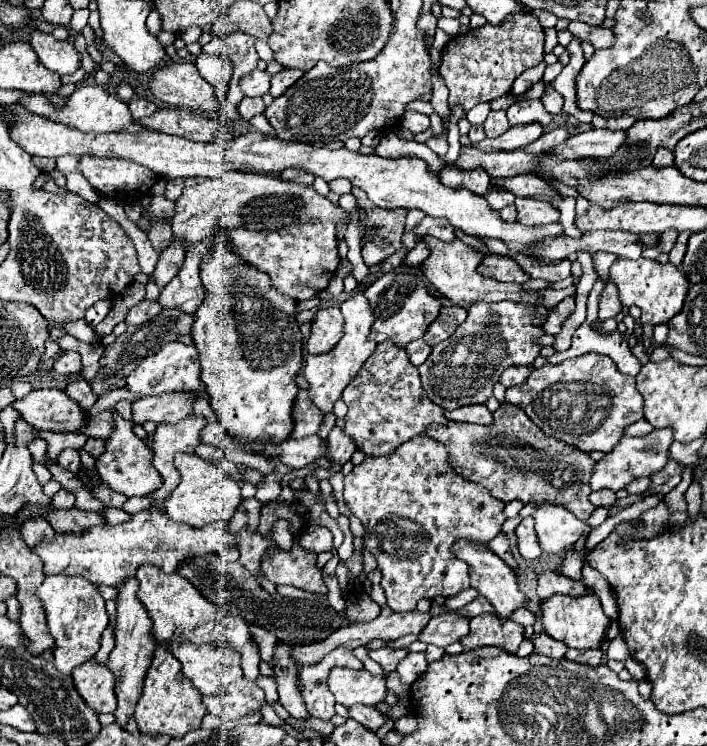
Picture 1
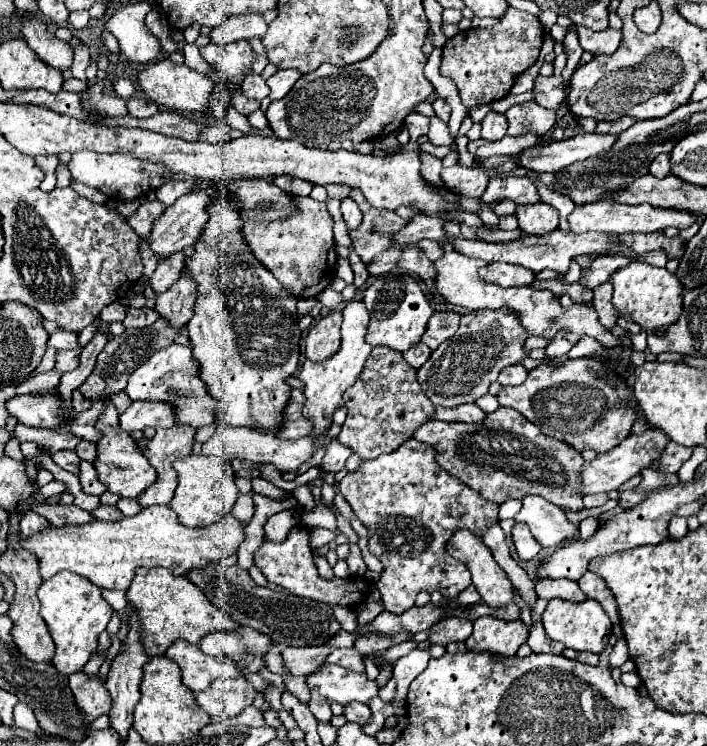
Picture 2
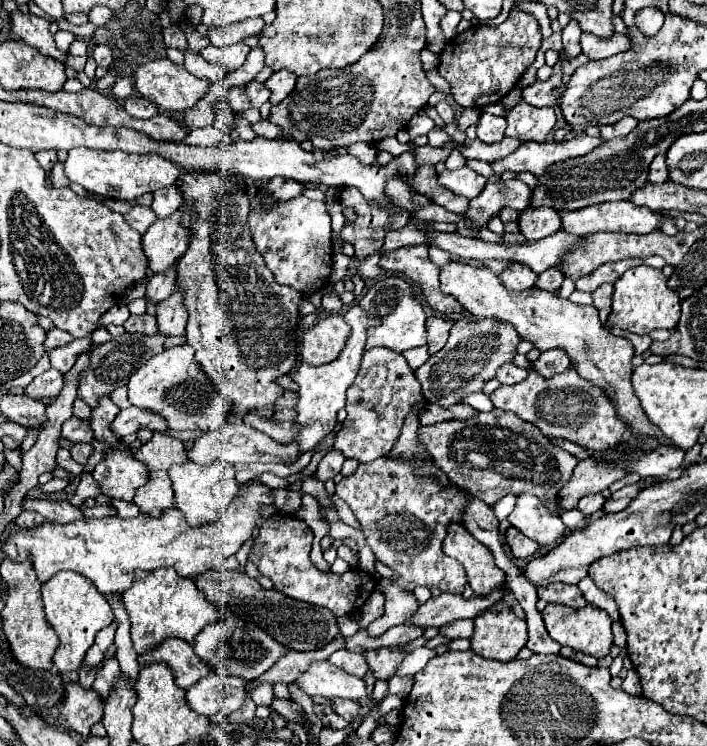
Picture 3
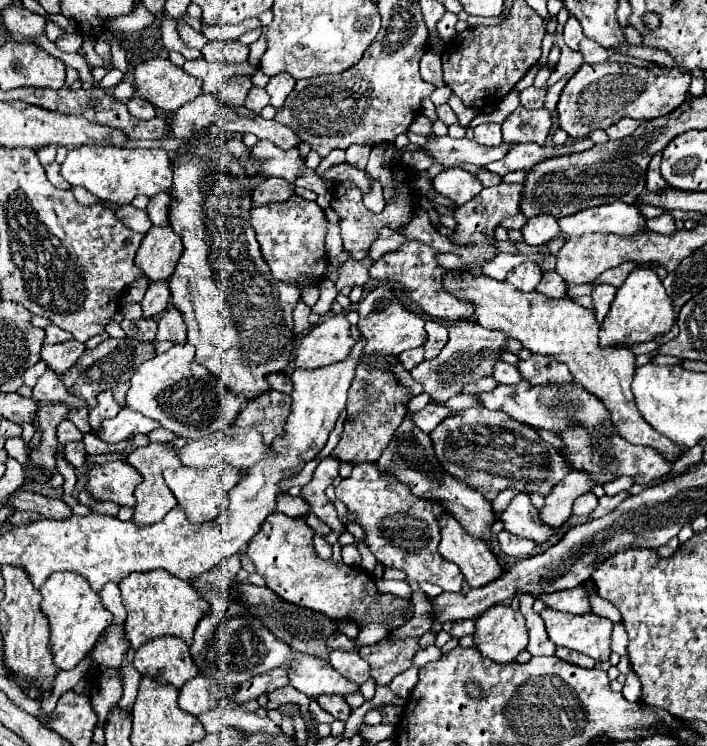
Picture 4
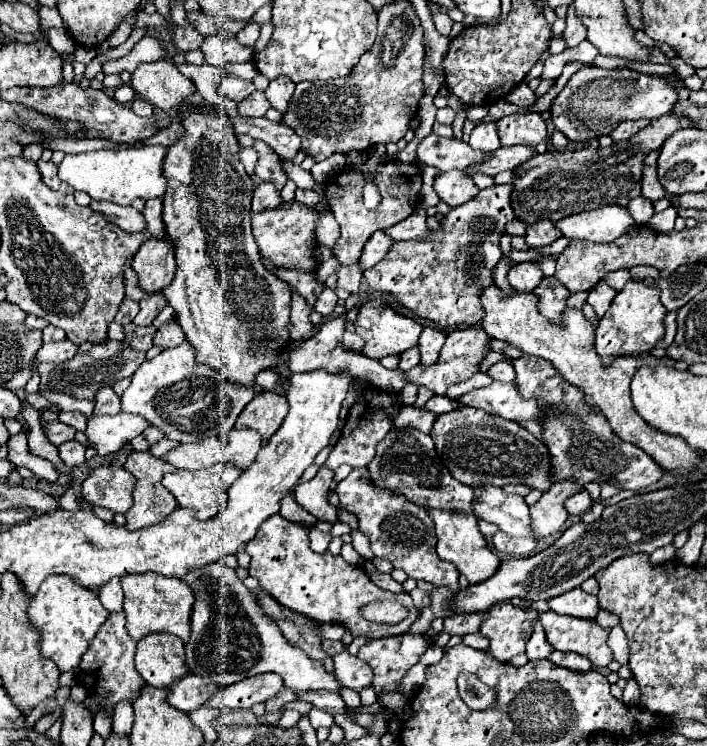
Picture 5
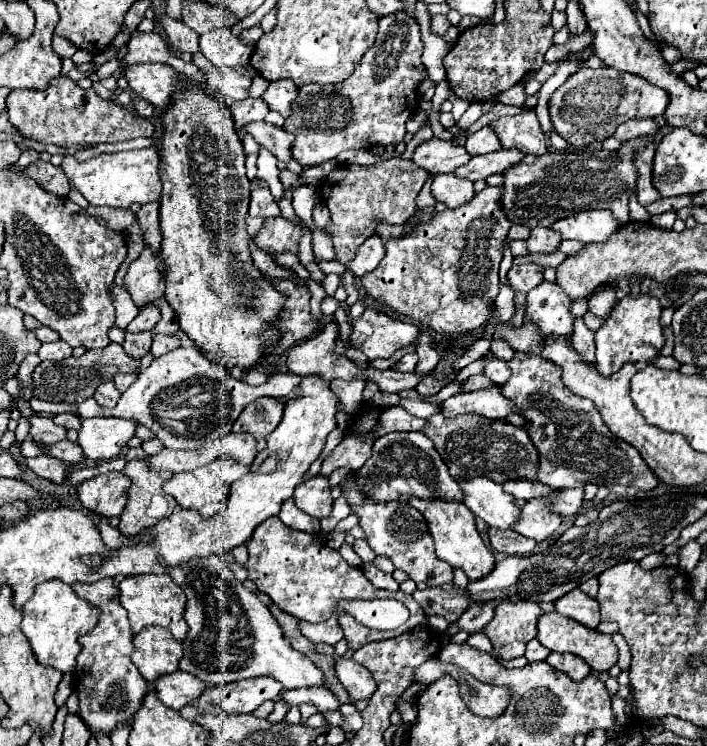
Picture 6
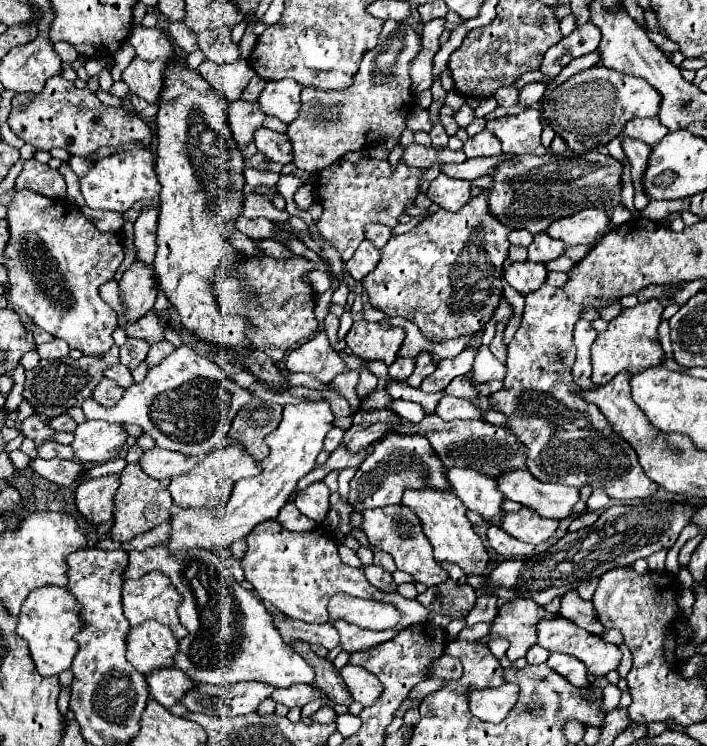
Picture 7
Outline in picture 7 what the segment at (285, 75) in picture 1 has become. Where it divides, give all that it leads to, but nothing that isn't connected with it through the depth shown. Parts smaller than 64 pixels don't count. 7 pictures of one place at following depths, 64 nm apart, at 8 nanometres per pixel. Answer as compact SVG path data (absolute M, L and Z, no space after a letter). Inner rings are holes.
M284 78L268 82L258 98L258 104L266 116L276 116L284 124L290 124L300 110L300 90L302 86L296 84L296 80Z

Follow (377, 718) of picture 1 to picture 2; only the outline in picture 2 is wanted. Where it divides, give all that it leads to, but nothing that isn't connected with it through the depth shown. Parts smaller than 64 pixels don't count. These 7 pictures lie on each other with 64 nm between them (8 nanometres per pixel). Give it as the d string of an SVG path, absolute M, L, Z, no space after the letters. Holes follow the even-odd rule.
M354 702L354 704L346 704L344 706L344 716L350 722L358 722L360 726L364 726L364 724L368 724L372 720L372 710L368 708L368 704Z

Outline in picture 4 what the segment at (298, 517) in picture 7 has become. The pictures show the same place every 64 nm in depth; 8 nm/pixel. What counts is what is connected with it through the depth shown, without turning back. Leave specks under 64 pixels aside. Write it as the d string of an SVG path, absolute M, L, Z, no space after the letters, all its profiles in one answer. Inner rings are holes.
M282 492L282 496L278 498L276 510L286 514L286 516L306 516L308 514L308 504L304 500L300 500L300 496L292 496L288 492Z

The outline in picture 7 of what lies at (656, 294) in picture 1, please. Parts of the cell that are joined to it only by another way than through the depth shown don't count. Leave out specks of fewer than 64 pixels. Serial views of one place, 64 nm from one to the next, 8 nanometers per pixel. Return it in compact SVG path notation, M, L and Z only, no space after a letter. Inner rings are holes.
M646 300L634 308L622 308L622 312L608 322L608 328L598 334L592 344L592 380L596 384L606 384L618 372L640 372L652 366L658 366L664 360L664 352L658 338L658 324L662 316L662 306L658 300Z

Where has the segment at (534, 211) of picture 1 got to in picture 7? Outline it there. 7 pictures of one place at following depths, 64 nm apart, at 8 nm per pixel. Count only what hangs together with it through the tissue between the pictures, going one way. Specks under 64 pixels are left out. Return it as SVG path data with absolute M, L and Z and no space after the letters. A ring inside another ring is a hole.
M546 232L534 234L532 244L528 246L528 260L530 262L548 262L564 254L564 242L548 236Z

